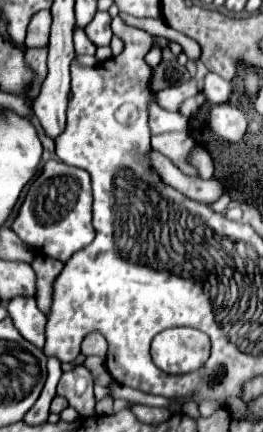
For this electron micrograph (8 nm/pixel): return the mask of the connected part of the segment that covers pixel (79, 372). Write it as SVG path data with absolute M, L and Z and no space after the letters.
M77 366L71 372L61 376L57 394L67 398L69 406L75 408L81 416L95 416L95 396L93 396L93 378L85 366Z

